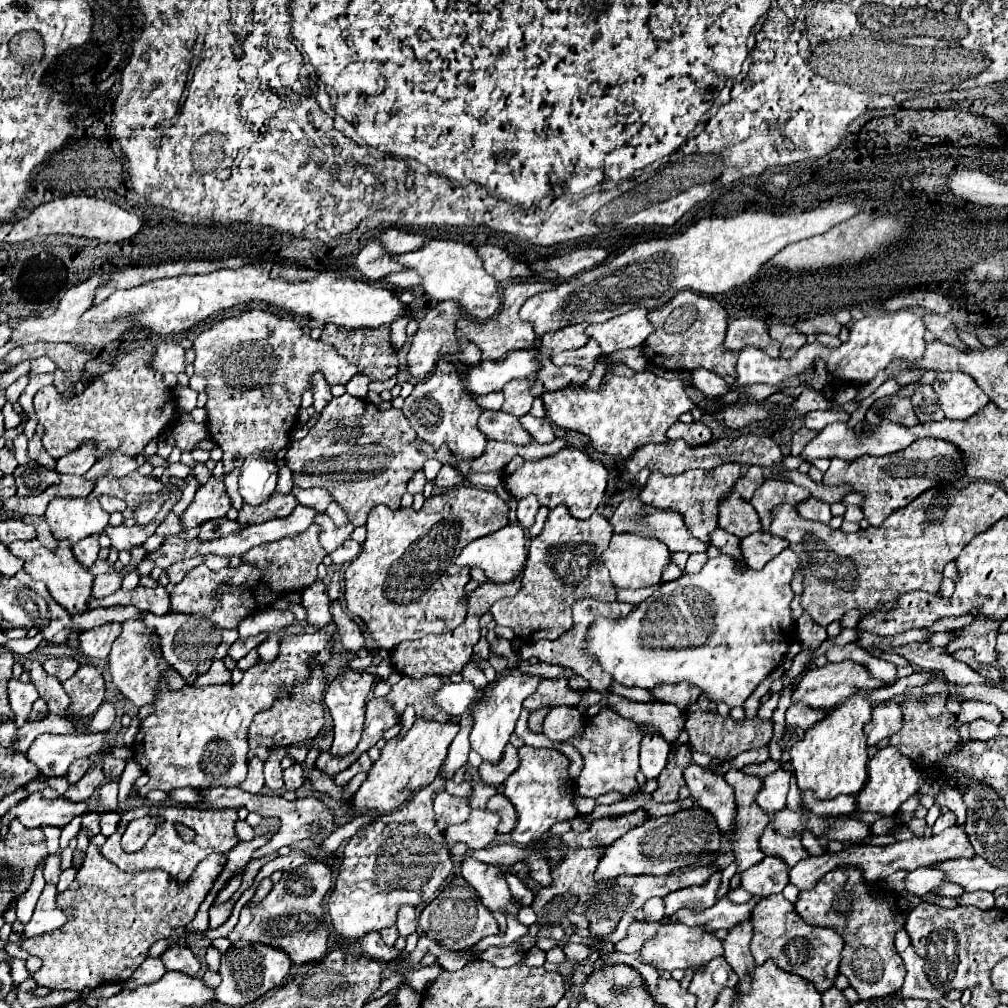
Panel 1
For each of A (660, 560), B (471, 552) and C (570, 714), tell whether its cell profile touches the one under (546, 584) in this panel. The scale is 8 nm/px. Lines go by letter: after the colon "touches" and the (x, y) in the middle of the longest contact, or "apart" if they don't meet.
A: touches (605, 564)
B: touches (525, 563)
C: apart

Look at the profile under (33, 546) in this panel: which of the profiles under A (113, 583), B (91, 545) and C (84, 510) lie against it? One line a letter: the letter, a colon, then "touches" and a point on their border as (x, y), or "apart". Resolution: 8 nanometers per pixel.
A: touches (92, 586)
B: touches (76, 559)
C: touches (65, 538)

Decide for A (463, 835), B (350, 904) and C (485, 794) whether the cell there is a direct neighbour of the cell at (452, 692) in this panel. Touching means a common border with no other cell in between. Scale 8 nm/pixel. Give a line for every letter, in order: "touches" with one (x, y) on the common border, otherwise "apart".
A: apart
B: touches (470, 729)
C: apart

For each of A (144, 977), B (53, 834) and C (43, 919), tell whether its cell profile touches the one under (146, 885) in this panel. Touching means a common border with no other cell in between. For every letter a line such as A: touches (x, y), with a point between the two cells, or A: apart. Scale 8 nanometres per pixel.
A: touches (134, 971)
B: apart
C: touches (52, 929)

